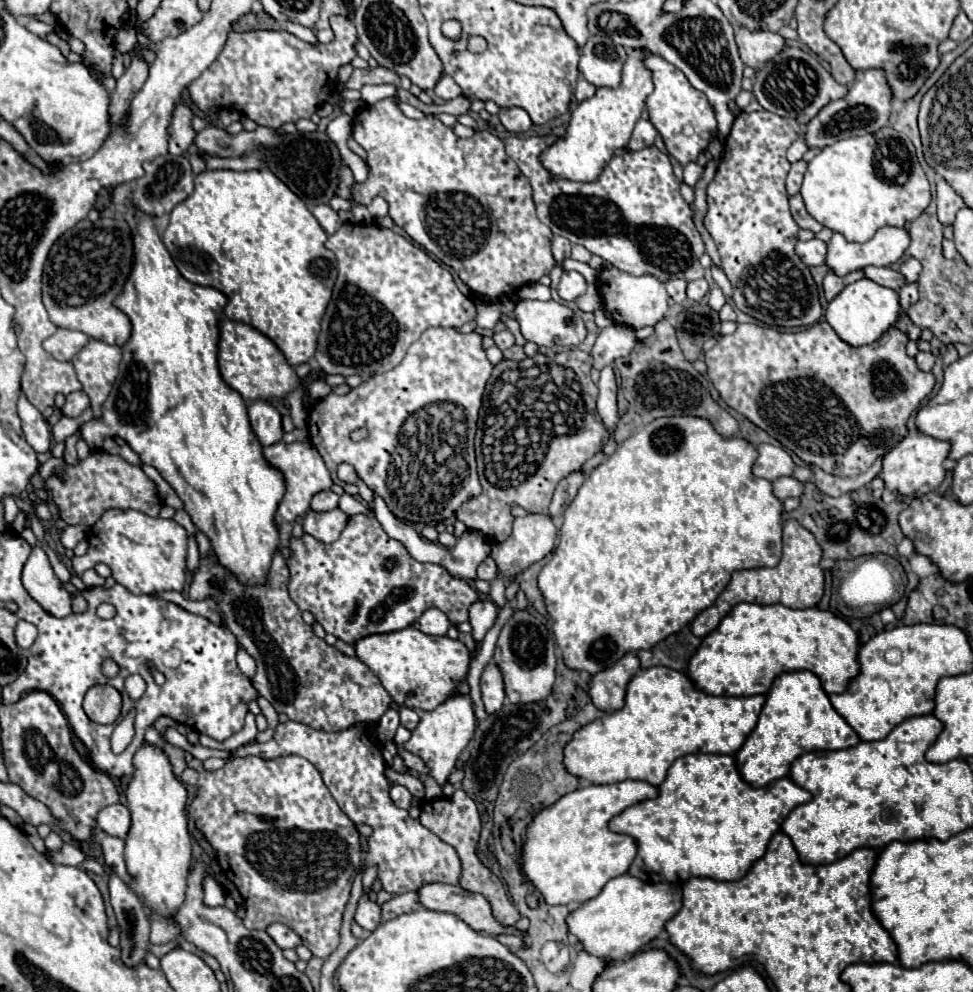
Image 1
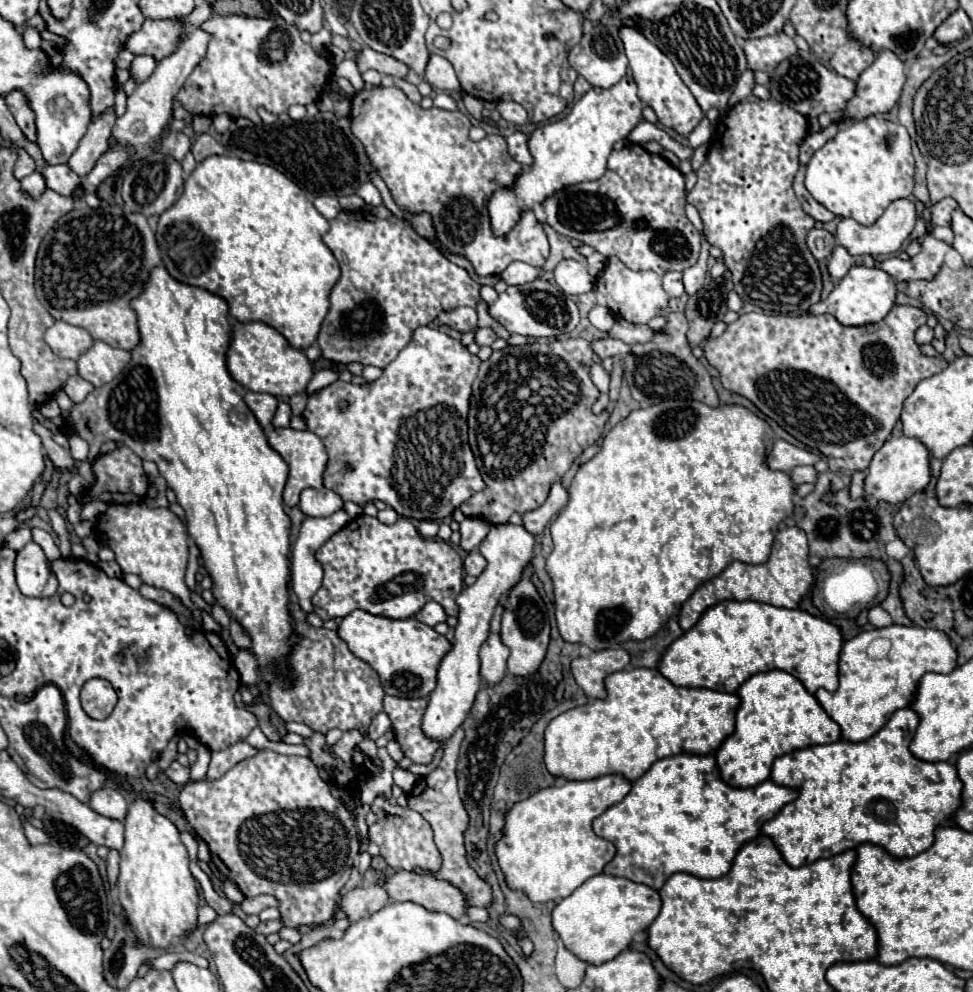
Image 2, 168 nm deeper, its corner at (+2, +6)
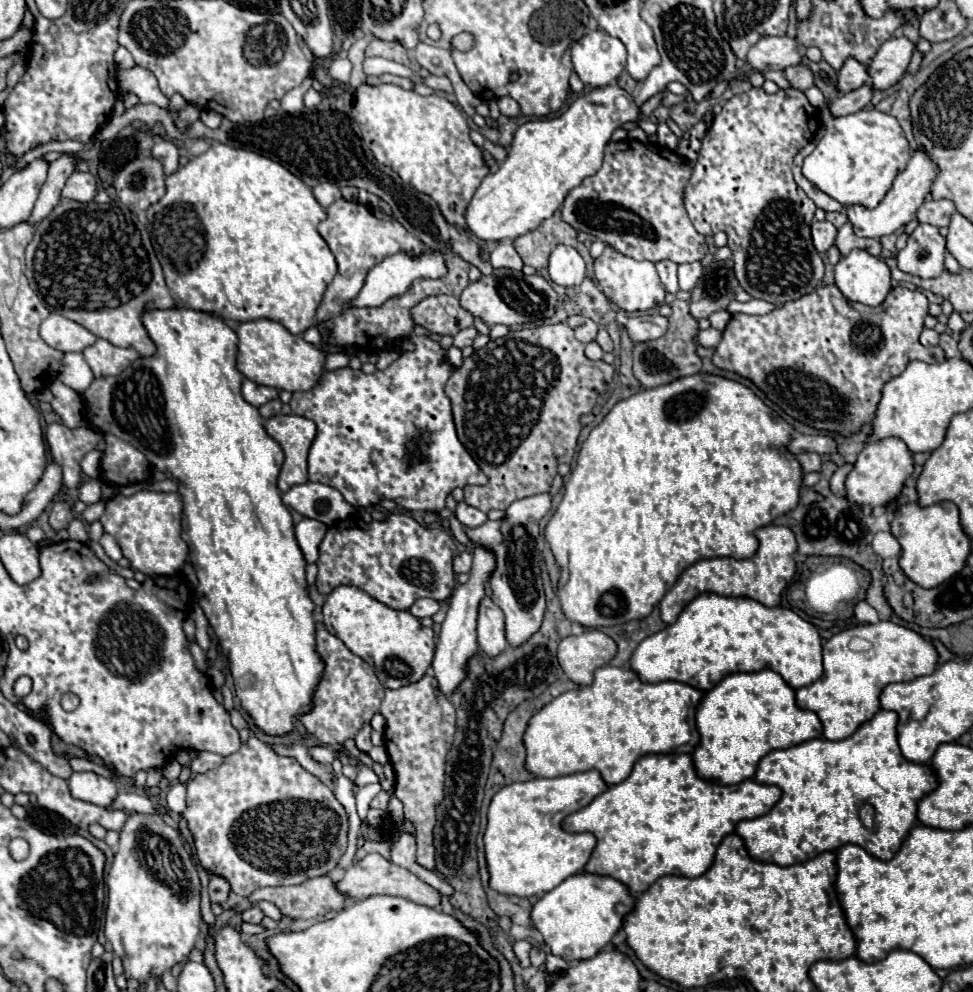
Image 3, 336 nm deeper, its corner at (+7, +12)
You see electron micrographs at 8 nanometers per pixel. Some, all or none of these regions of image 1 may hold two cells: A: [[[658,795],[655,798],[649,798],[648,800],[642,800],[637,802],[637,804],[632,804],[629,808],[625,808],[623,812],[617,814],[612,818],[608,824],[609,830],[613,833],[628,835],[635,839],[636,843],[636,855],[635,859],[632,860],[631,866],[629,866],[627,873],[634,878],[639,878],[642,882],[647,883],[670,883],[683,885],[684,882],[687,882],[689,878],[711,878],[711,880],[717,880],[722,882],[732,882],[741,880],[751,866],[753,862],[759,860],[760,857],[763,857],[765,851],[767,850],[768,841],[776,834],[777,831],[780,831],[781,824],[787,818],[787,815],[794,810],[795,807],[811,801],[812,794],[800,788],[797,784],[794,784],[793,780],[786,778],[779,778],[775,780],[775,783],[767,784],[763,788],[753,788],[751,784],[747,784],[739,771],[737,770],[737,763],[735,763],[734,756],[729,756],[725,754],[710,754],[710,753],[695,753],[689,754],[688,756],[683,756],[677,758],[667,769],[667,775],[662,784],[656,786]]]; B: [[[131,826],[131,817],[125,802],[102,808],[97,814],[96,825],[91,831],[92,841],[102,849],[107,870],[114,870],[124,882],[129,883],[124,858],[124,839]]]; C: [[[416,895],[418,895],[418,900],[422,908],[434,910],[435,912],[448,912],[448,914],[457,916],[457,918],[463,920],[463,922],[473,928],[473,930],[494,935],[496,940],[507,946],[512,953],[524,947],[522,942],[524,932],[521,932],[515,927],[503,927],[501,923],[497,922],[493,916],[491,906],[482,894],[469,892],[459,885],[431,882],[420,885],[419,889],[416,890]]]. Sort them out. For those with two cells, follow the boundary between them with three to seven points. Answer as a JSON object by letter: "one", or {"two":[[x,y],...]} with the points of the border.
{"A":"one","B":{"two":[[95,825],[105,832],[123,839]]},"C":{"two":[[494,935],[506,932],[521,937]]}}

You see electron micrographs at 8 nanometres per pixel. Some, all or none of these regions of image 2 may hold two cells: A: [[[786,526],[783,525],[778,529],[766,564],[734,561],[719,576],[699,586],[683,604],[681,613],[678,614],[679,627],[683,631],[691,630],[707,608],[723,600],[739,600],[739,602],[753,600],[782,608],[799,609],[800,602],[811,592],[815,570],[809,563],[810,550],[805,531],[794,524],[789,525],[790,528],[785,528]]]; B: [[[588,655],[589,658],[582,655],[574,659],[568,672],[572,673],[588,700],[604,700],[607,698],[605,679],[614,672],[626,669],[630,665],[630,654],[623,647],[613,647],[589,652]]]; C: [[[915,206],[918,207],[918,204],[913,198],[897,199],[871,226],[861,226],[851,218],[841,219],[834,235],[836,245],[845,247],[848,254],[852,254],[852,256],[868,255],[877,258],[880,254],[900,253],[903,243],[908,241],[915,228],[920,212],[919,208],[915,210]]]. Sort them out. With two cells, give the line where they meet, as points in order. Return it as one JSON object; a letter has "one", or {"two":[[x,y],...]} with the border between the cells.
{"A":"one","B":"one","C":"one"}

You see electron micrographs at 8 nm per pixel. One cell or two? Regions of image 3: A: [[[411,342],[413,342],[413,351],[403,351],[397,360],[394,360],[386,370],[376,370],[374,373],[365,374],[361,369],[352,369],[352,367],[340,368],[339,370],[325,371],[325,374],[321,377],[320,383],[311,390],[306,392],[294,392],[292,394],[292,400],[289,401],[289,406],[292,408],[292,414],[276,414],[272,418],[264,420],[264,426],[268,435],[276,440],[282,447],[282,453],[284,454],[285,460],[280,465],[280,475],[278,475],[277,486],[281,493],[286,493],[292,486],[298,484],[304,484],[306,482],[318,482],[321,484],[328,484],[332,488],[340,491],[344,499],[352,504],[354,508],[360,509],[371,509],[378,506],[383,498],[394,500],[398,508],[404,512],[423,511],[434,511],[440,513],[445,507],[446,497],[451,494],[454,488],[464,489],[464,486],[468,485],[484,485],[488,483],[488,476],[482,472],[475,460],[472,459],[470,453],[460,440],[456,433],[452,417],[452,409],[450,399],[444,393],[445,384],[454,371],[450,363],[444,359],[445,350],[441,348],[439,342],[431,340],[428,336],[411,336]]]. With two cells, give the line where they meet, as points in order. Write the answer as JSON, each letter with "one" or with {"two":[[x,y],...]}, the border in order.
{"A":{"two":[[292,413],[310,418],[316,428],[306,459],[307,478],[309,480]]}}

